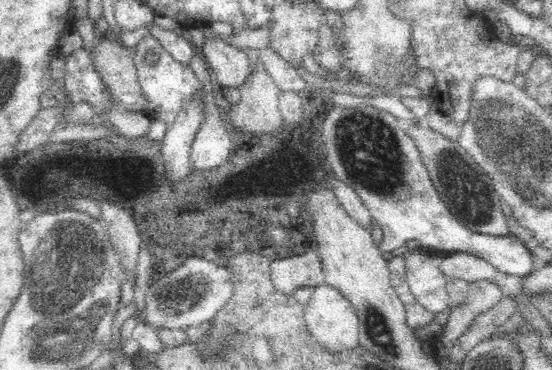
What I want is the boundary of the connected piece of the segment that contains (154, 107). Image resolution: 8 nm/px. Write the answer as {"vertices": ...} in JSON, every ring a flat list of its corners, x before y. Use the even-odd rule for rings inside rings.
{"vertices":[[149,33,147,37,143,37,131,51,137,68,137,79,141,84,141,88,143,88,143,93,147,96,145,115,151,117,153,121,163,120,167,127,171,126,178,117,184,103,189,99,194,99,199,90,200,83,197,76,195,76,195,72,193,72,190,65,183,65,177,59,173,59,161,47,161,44,152,33],[153,49,159,54,159,61,151,66,147,64,147,53,153,51]]}

